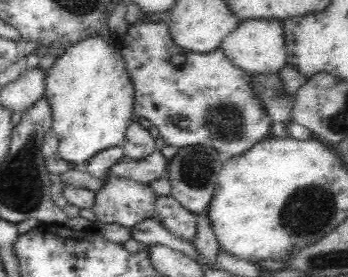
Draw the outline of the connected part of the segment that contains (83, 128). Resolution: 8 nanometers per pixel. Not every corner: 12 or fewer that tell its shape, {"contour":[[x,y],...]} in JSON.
{"contour":[[79,41],[50,68],[56,156],[84,171],[121,145],[134,89],[120,47]]}

